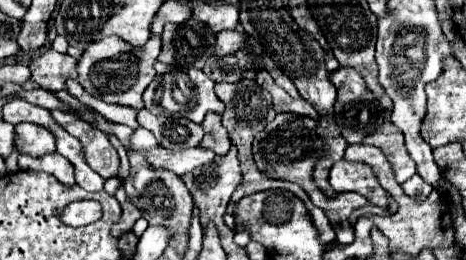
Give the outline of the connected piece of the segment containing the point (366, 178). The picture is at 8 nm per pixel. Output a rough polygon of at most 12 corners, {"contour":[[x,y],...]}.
{"contour":[[338,161],[330,169],[336,193],[354,191],[388,209],[388,193],[372,169]]}

